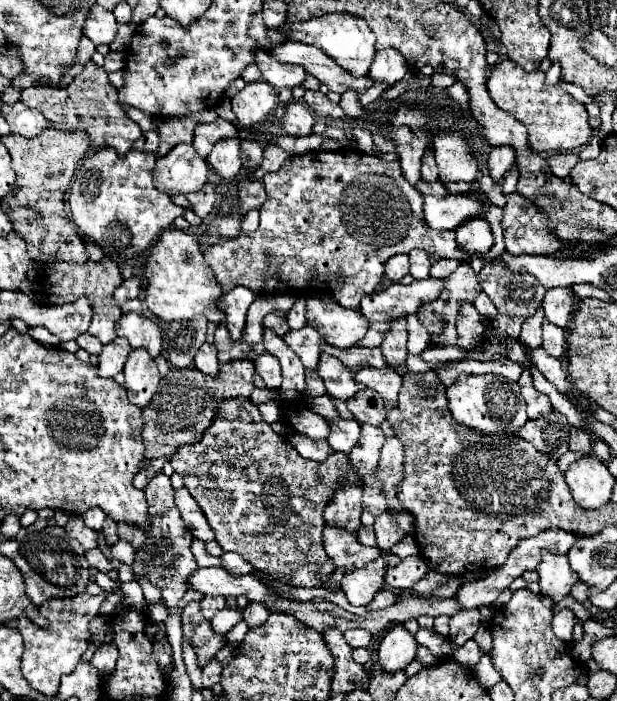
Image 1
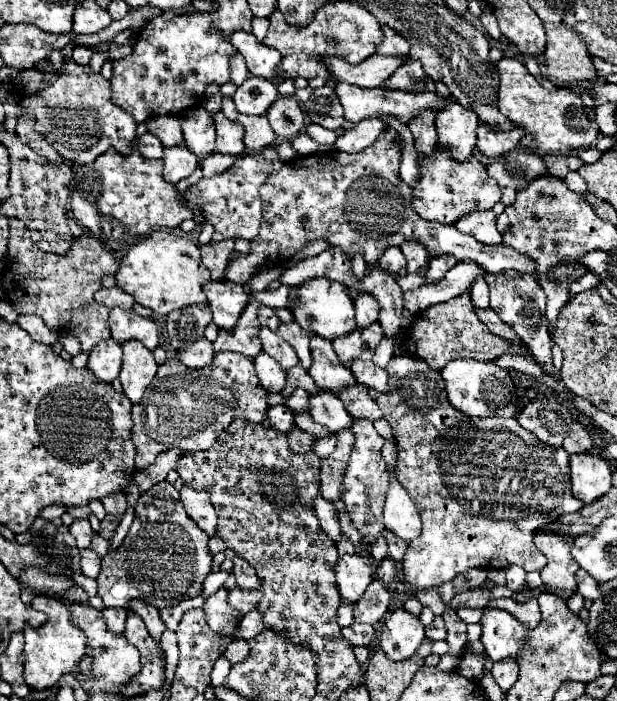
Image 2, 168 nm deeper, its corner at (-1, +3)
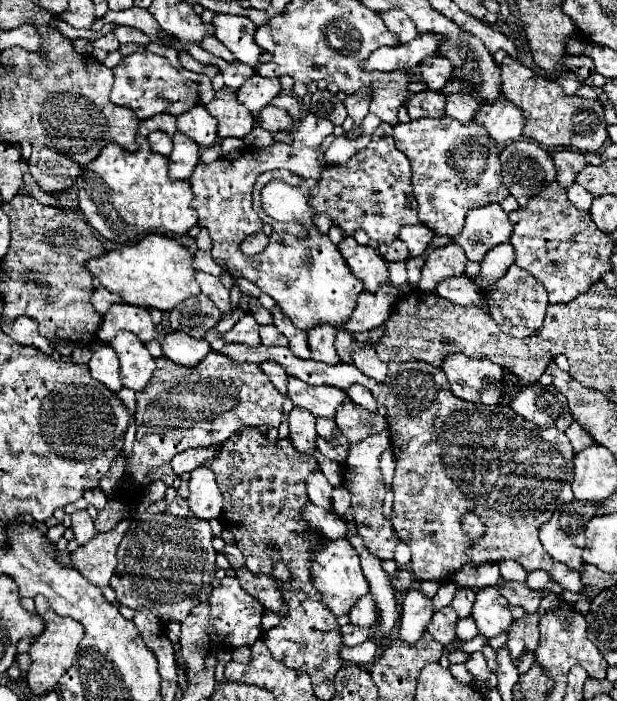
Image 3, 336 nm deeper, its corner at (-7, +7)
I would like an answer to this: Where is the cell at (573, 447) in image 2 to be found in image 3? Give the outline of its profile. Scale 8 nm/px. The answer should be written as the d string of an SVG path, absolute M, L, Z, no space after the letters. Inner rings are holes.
M573 421L573 423L569 425L569 429L565 431L565 435L569 437L575 453L579 453L579 451L583 451L583 449L587 449L587 447L591 447L591 445L595 443L595 439L593 439L577 421Z

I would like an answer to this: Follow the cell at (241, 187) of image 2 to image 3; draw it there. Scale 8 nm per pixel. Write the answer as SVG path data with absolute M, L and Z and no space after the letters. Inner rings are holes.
M307 115L301 119L301 125L297 125L297 129L291 131L291 137L293 137L293 143L299 143L299 149L297 147L291 147L287 143L275 143L271 149L247 149L241 153L239 159L235 161L229 161L229 159L217 159L213 163L201 163L197 165L197 169L193 171L193 177L189 179L191 183L191 189L193 189L193 209L197 209L199 213L199 225L207 227L209 229L209 235L211 235L211 241L213 241L213 249L211 249L211 255L213 259L219 263L219 265L227 265L231 275L233 277L245 277L249 281L253 281L263 293L271 295L277 305L281 307L281 311L293 321L293 325L297 329L313 329L321 323L329 323L333 327L343 327L353 311L355 311L355 305L357 305L357 295L365 289L361 285L361 281L357 281L353 277L353 273L349 271L349 267L345 265L339 249L329 241L327 235L321 235L315 225L311 223L313 219L313 211L309 207L303 209L303 217L301 217L301 223L309 229L309 239L301 241L297 237L289 237L285 233L273 233L271 239L269 239L269 245L265 247L265 251L261 251L259 255L253 255L253 257L247 257L239 251L239 243L246 237L260 231L263 227L263 222L253 211L253 205L251 205L251 191L253 191L253 185L255 185L255 179L257 175L261 175L265 171L275 169L287 169L297 173L299 171L299 177L307 179L307 191L313 187L313 181L317 181L317 177L321 177L321 169L325 167L325 159L321 155L321 141L333 133L333 125L329 125L329 121L317 117L317 115Z

